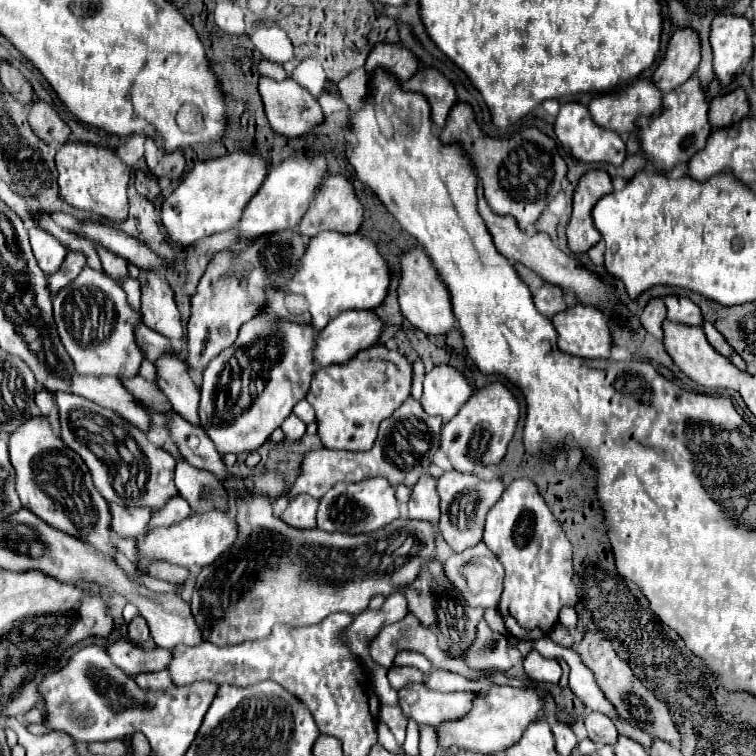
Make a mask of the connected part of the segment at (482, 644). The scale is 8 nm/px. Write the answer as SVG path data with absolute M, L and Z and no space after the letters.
M485 620L477 626L477 640L465 654L465 662L473 670L487 670L487 668L499 668L507 672L511 668L511 660L507 654L507 636L499 634L489 628Z

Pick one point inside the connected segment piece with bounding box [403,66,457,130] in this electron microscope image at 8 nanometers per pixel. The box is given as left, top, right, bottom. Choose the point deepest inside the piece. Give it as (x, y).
(440, 92)

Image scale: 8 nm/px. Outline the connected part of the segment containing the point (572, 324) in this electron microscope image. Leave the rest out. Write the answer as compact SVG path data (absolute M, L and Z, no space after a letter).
M575 304L553 316L551 322L559 334L559 350L581 358L611 358L613 330L599 308Z

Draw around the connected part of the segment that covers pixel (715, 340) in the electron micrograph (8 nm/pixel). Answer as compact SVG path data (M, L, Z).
M705 322L703 324L703 330L705 330L705 334L707 334L707 340L709 340L709 344L719 352L719 354L723 354L725 358L729 358L737 368L741 368L741 370L745 370L745 362L743 362L743 358L727 344L727 340L709 324L709 322Z

